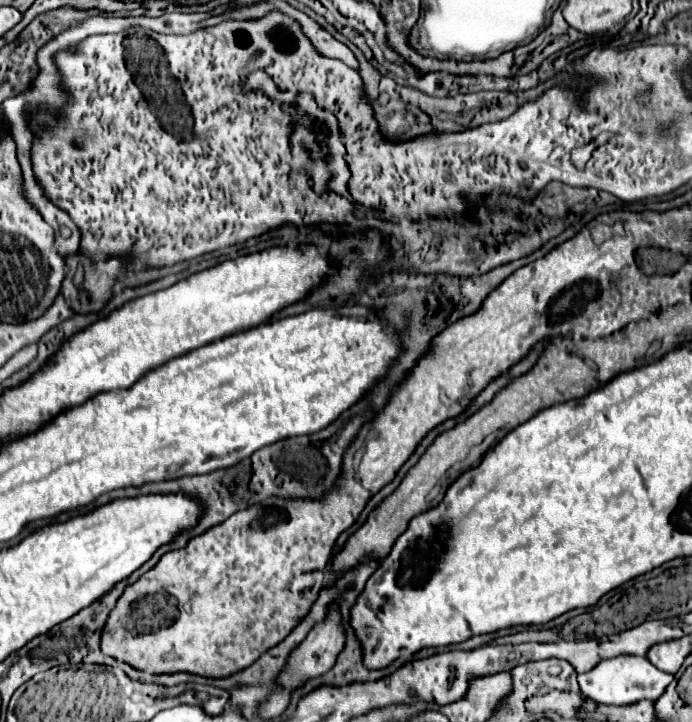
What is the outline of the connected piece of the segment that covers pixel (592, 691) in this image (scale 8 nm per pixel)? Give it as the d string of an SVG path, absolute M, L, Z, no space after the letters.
M616 656L610 660L602 660L590 672L578 674L578 684L580 684L582 694L596 700L598 704L622 706L622 704L638 702L642 698L658 700L662 692L666 690L666 686L672 682L672 678L674 678L672 674L658 670L644 656Z

